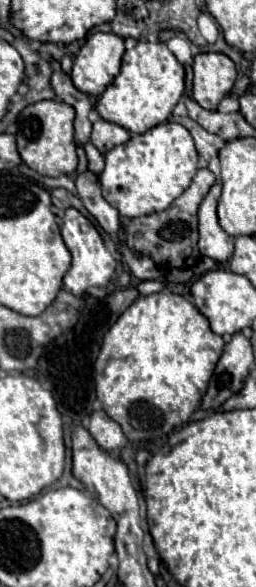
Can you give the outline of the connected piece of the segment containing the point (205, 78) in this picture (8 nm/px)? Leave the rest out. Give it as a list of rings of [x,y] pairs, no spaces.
[[[199,54],[193,62],[193,98],[207,110],[217,110],[219,102],[233,90],[237,70],[225,54]]]

